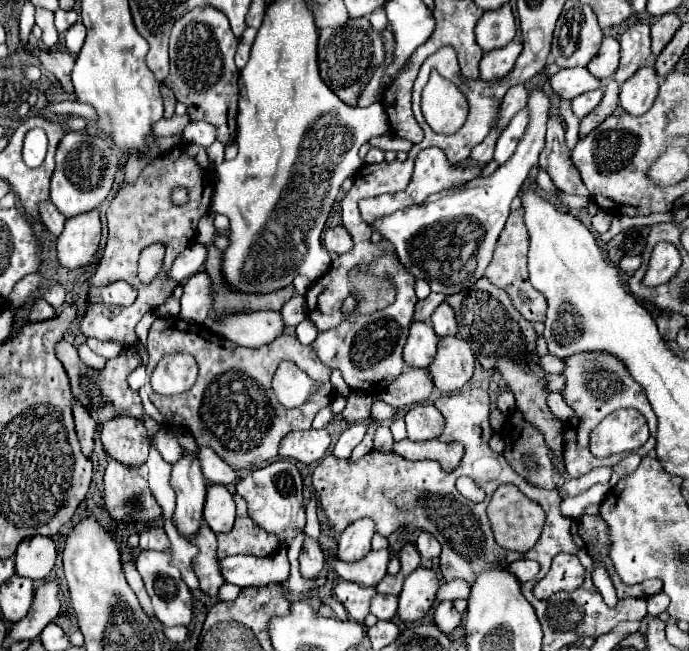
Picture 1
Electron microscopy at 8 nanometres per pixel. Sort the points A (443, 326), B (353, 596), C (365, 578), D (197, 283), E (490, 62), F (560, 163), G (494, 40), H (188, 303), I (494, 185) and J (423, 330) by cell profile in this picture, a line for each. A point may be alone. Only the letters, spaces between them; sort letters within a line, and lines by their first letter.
A
B
C
D H
E
F
G
I
J

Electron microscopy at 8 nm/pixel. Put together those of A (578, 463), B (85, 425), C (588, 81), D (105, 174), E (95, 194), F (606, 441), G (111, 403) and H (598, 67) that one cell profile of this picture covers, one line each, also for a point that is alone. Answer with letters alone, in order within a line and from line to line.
A
B
C
D E
F
G
H

